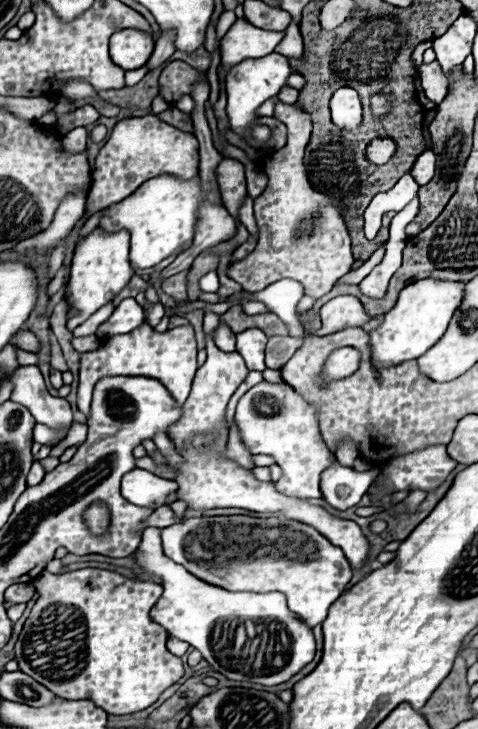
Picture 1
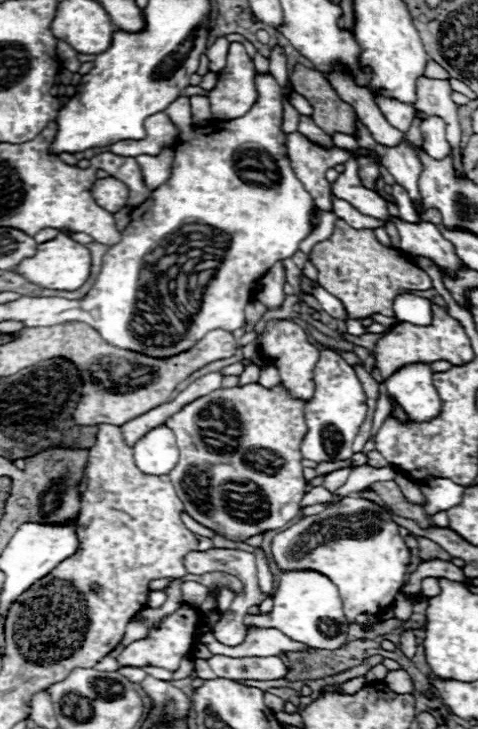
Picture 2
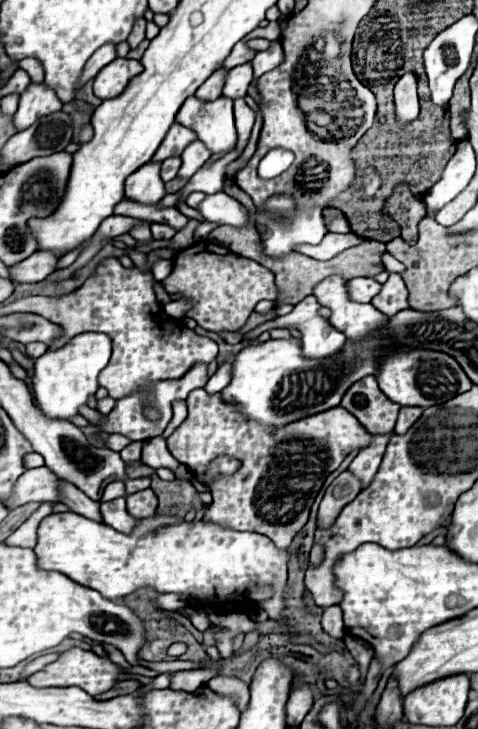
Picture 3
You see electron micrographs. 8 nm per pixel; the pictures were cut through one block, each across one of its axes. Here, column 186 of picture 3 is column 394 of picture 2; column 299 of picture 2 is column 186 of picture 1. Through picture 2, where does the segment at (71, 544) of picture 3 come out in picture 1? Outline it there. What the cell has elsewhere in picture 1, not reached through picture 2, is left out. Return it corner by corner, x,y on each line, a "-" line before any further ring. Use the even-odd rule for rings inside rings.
212,516
166,526
160,530
160,536
164,554
200,580
232,592
284,592
290,610
300,614
300,618
314,628
324,622
330,604
344,592
352,578
352,568
340,548
328,544
314,528
306,528
306,524
288,520

